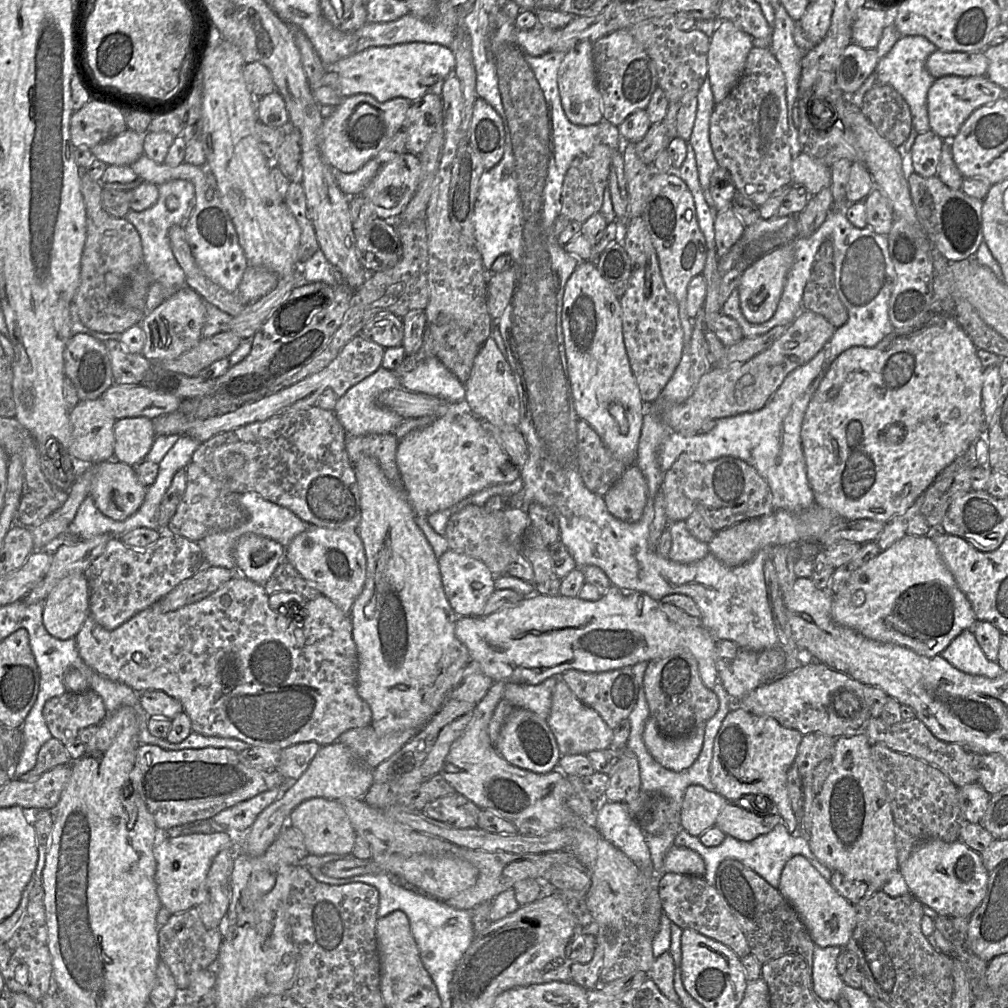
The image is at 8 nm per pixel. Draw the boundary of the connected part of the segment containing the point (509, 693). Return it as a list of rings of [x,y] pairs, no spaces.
[[[551,676],[538,685],[507,683],[502,698],[514,707],[527,709],[547,719],[551,710],[553,690],[559,678]]]

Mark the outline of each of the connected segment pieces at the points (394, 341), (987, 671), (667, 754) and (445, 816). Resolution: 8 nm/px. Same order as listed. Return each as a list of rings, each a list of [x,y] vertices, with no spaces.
[[[390,312],[375,314],[363,327],[361,335],[384,349],[402,345],[402,319]]]
[[[969,629],[957,635],[940,655],[952,666],[967,674],[995,679],[1003,673],[996,661],[987,659]]]
[[[651,716],[645,722],[643,741],[651,756],[663,767],[680,772],[688,769],[699,756],[705,734],[705,725],[697,726],[680,738],[663,735]]]
[[[457,792],[432,800],[423,808],[428,817],[455,828],[476,828],[480,810]]]

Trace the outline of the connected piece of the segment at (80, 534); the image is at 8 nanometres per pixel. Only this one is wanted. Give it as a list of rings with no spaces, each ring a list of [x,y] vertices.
[[[88,495],[69,525],[68,533],[75,539],[84,540],[103,534],[120,538],[123,534],[134,530],[134,528],[130,530],[121,528],[124,525],[122,522],[103,515],[95,506],[93,498]]]

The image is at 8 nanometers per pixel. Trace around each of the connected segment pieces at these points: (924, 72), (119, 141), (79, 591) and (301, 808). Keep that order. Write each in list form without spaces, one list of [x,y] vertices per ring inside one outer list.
[[[903,36],[884,57],[879,59],[875,69],[877,83],[892,86],[907,102],[912,117],[912,128],[918,134],[930,130],[927,93],[936,79],[928,72],[926,60],[936,50],[937,47],[924,36]]]
[[[130,129],[91,149],[107,166],[131,166],[144,154],[144,135]]]
[[[84,573],[71,574],[61,580],[45,599],[42,619],[50,635],[65,640],[74,638],[89,615],[89,588]]]
[[[323,797],[307,799],[291,812],[288,823],[303,834],[308,854],[317,856],[325,854],[352,855],[356,832],[339,801]]]

